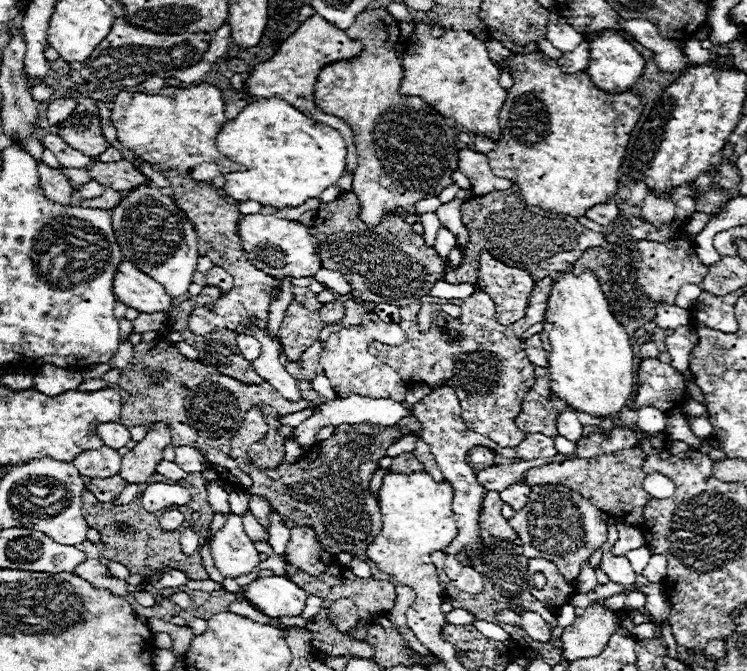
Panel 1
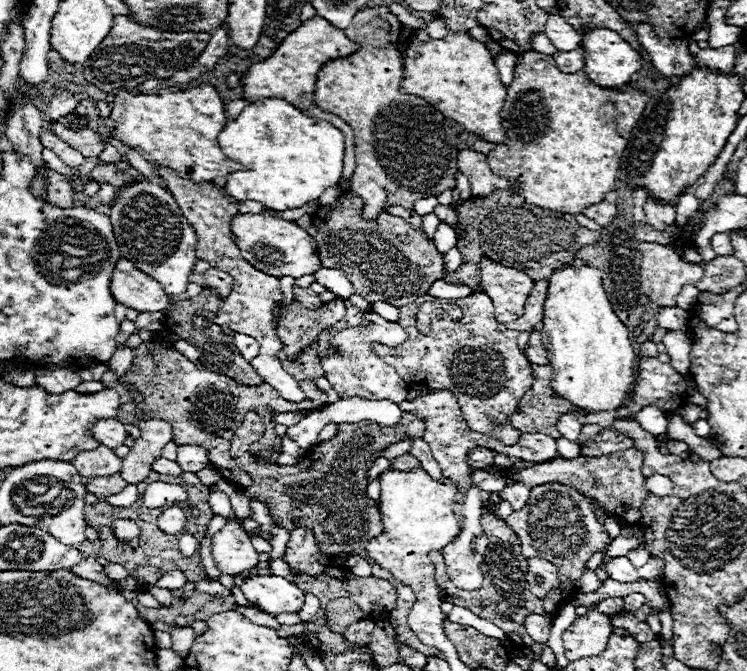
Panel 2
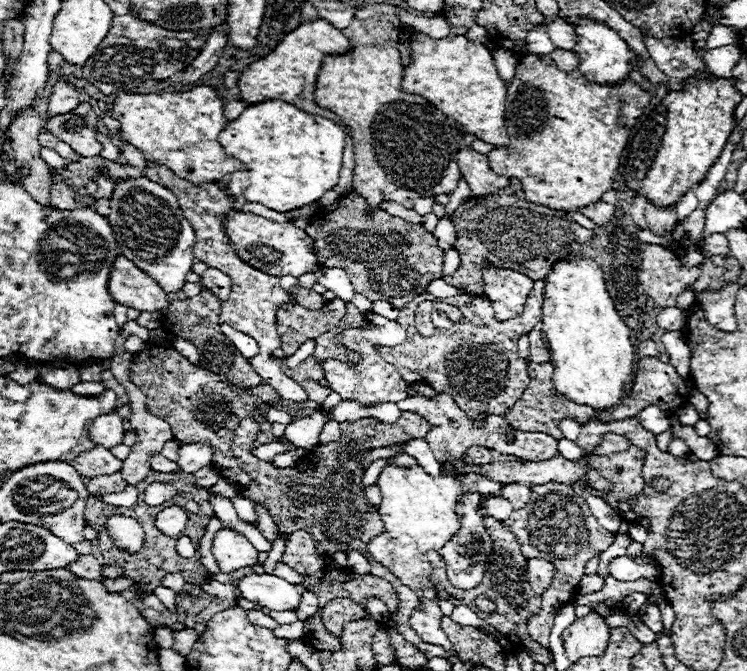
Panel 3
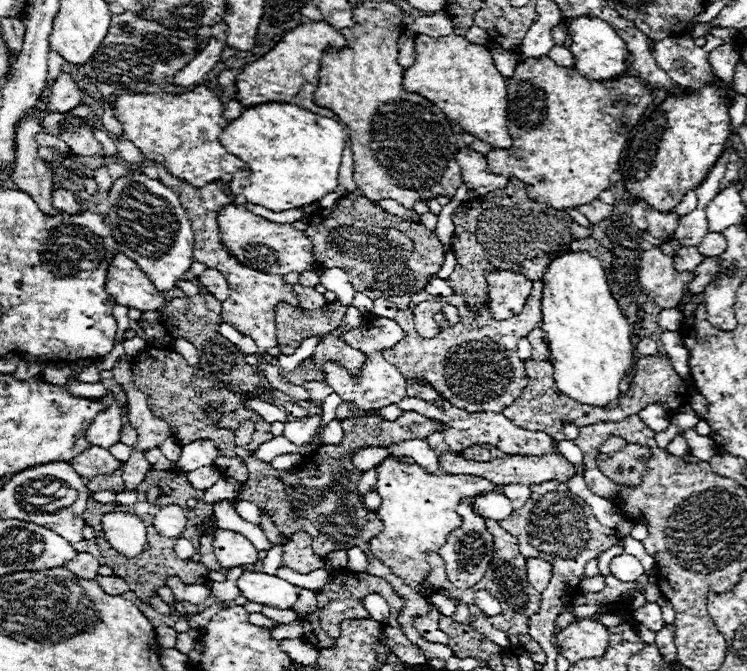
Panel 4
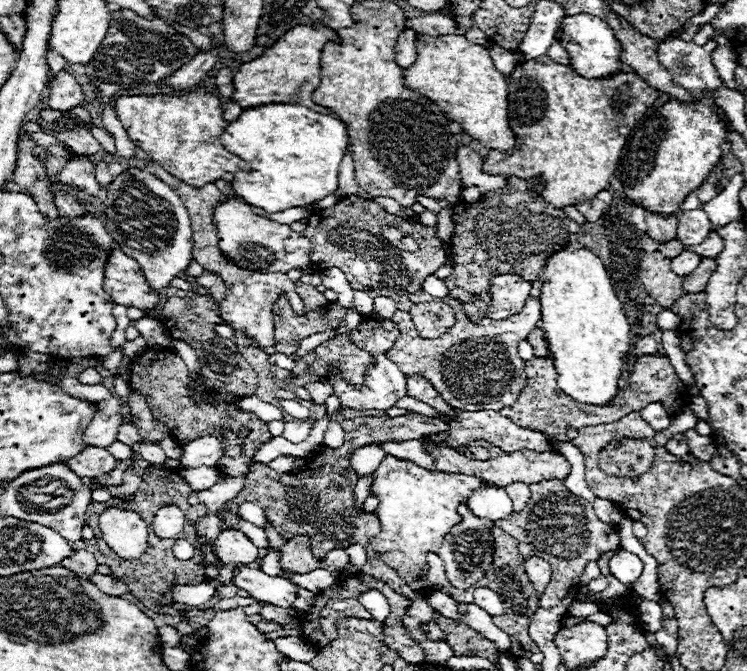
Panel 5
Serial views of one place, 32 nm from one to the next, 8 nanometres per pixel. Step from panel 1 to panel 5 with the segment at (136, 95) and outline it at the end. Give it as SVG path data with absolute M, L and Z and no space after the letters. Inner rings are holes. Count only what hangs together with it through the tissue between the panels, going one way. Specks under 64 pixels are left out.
M202 88L184 96L120 96L114 110L128 138L138 144L152 160L160 162L164 170L176 178L182 178L182 182L188 182L190 186L204 186L206 182L224 178L224 174L250 170L248 162L242 162L242 158L230 154L220 144L220 134L228 122L222 118L224 110L220 100Z

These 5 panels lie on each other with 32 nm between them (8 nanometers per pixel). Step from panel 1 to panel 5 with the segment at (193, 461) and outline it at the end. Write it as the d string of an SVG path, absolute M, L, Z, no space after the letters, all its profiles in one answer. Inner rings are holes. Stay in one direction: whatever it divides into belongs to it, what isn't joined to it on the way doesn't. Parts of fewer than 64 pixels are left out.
M208 434L182 446L182 466L216 466L224 456L222 442Z

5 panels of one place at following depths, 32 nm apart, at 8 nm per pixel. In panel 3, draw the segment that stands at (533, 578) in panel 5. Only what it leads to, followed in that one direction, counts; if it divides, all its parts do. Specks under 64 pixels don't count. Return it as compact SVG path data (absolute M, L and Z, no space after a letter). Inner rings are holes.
M528 558L526 576L528 576L532 590L536 594L542 594L554 578L554 566L548 560L542 560L542 558Z

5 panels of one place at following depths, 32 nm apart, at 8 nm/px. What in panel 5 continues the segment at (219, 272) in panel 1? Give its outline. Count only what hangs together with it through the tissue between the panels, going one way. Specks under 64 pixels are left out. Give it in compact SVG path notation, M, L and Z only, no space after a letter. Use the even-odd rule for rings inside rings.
M204 272L202 276L196 278L196 284L202 286L202 288L206 288L206 292L214 298L214 302L224 300L224 282L222 282L216 274L208 274L208 272Z

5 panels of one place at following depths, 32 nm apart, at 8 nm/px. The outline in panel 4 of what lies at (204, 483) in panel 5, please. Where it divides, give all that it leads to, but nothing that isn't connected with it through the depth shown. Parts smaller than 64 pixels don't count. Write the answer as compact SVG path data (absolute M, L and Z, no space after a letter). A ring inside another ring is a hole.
M214 466L192 470L192 472L188 472L186 476L188 476L188 482L190 482L196 490L208 490L210 486L214 486L214 484L222 478L222 474L220 474Z

